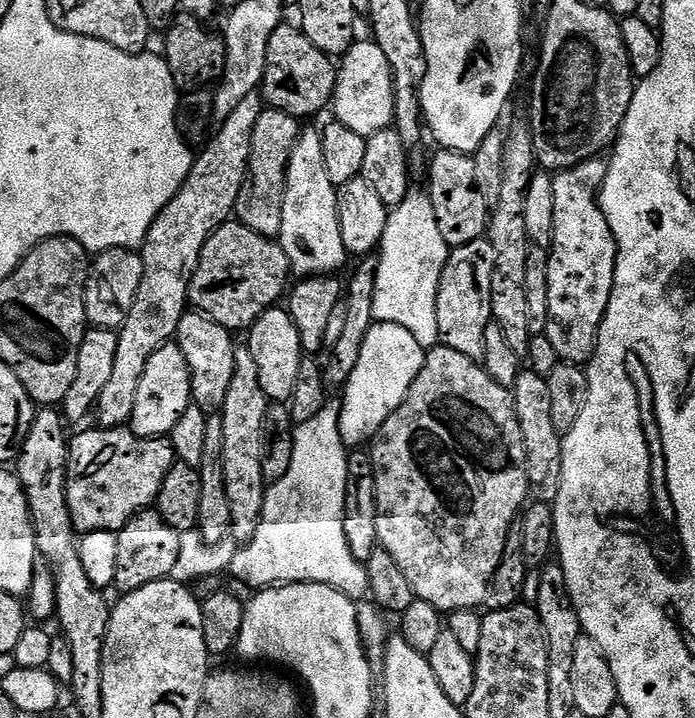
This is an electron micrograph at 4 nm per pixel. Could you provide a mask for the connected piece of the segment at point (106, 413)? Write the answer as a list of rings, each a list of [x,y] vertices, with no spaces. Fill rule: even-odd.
[[[259,91],[246,94],[246,98],[234,106],[232,113],[219,121],[218,130],[211,133],[210,139],[193,159],[190,174],[176,197],[160,211],[158,218],[154,218],[142,245],[142,286],[138,286],[134,306],[118,330],[114,370],[94,409],[94,420],[99,427],[123,428],[131,421],[146,362],[150,362],[154,350],[175,337],[180,320],[189,311],[188,291],[202,246],[206,246],[214,230],[229,223],[236,211],[238,194],[248,179],[254,126],[265,107],[264,97]]]

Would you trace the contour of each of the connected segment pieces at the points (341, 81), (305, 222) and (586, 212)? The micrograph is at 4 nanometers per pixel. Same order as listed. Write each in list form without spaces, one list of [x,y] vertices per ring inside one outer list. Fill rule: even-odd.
[[[357,39],[338,64],[336,92],[332,96],[331,111],[336,111],[335,119],[350,126],[350,130],[363,136],[373,136],[378,130],[393,127],[396,87],[386,62],[386,54],[371,39]]]
[[[305,127],[288,159],[282,226],[278,242],[286,250],[293,273],[297,277],[327,276],[339,273],[349,254],[342,246],[342,230],[338,222],[338,185],[330,182],[326,158],[322,155],[321,129]]]
[[[587,160],[573,168],[566,168],[552,177],[554,182],[554,238],[548,254],[548,331],[547,336],[558,350],[561,361],[587,365],[596,354],[596,343],[606,310],[610,306],[610,294],[614,290],[616,273],[616,239],[606,222],[606,214],[600,209],[600,187],[608,173],[608,160]]]

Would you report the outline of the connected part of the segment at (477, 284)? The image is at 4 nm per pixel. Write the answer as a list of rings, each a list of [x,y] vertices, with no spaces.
[[[481,238],[449,251],[448,261],[442,270],[442,282],[438,282],[438,334],[443,347],[458,350],[458,354],[466,354],[466,358],[471,360],[483,361],[486,326],[493,323],[492,299],[490,298],[493,282],[494,246],[490,246],[488,239]]]

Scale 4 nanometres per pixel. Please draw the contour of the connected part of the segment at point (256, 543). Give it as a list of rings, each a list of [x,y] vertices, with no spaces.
[[[328,398],[322,406],[322,410],[319,410],[314,418],[310,418],[309,421],[302,424],[295,425],[294,458],[290,458],[290,470],[286,470],[286,475],[277,484],[267,485],[264,494],[264,505],[262,506],[262,518],[258,522],[258,530],[254,534],[254,538],[248,541],[246,546],[237,547],[230,569],[230,576],[232,578],[241,579],[242,582],[248,583],[255,590],[263,590],[281,584],[325,584],[342,594],[346,594],[353,602],[363,601],[369,595],[368,569],[361,561],[354,558],[354,554],[350,554],[350,546],[346,542],[346,530],[344,529],[349,449],[345,448],[342,442],[342,434],[340,433],[340,405],[341,401],[339,399]]]

